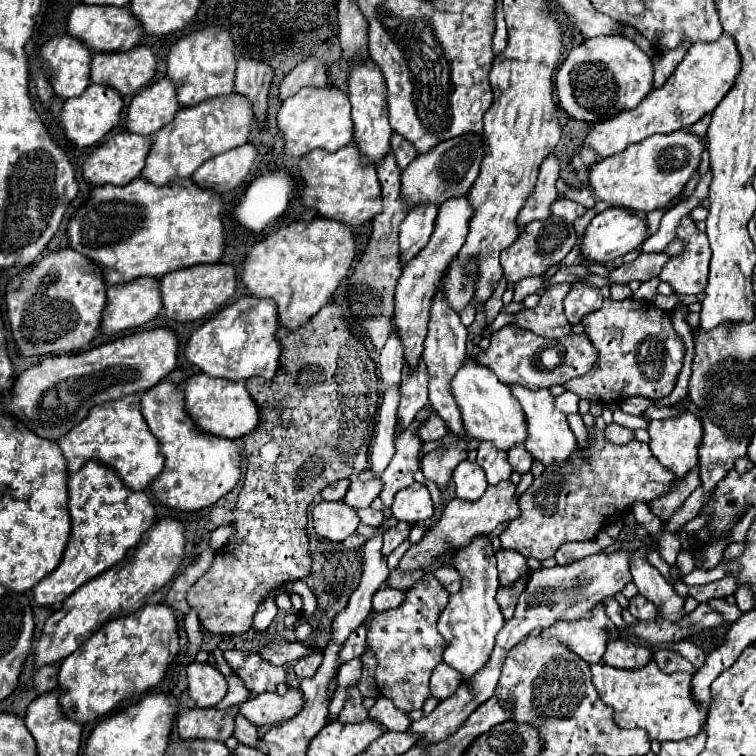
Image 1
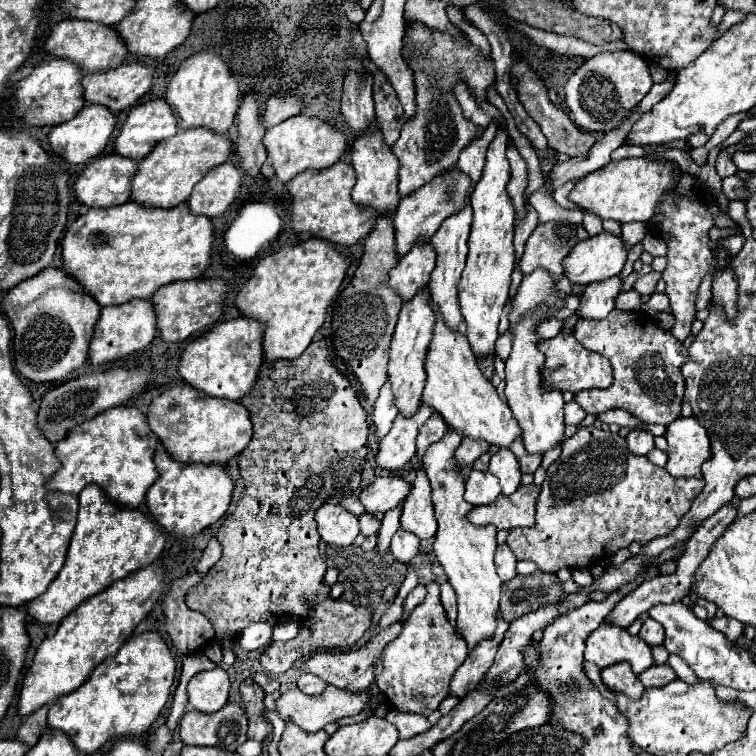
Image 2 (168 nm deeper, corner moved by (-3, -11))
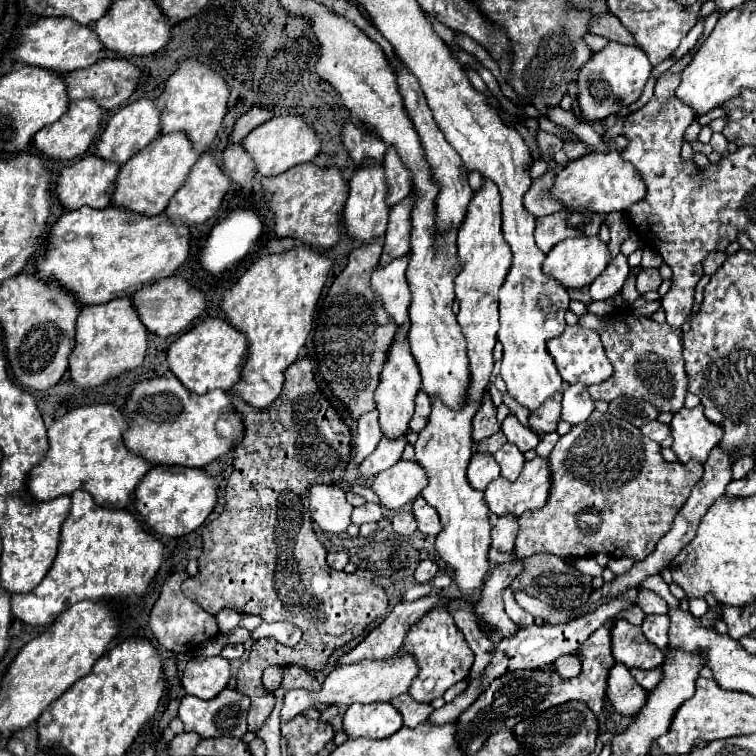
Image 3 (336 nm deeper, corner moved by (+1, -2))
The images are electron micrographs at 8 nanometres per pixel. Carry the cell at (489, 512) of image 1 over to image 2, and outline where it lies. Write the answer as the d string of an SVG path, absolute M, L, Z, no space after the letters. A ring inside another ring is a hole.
M520 485L512 495L504 497L498 495L494 503L474 507L466 519L476 525L494 525L496 529L516 529L516 527L532 527L536 523L534 519L534 503L540 493L540 487L536 485Z

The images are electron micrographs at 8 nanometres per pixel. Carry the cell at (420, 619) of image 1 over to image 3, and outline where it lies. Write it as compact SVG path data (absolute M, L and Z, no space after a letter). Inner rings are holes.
M442 608L430 610L416 626L408 630L402 650L410 652L418 660L418 666L420 666L420 674L412 682L412 688L410 688L412 698L416 698L418 702L432 702L434 698L442 698L450 686L468 678L472 662L474 662L474 654L470 646L466 644L464 636L456 628L452 616Z

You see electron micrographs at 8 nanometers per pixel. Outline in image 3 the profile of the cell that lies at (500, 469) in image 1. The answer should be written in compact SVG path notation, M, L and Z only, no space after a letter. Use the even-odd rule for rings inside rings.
M504 444L496 454L494 454L496 462L500 464L502 468L502 476L508 478L510 482L514 482L520 472L522 472L522 466L524 466L524 456L522 452L514 446L514 444Z

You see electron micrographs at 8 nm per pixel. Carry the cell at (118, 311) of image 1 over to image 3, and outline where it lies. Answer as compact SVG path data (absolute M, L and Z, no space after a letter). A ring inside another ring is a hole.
M116 298L108 304L84 306L76 320L74 348L70 352L70 380L74 386L86 390L102 386L104 382L138 368L146 356L148 332L132 308L130 298Z

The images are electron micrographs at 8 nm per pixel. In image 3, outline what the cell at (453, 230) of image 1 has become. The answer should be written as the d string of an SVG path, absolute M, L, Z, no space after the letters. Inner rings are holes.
M398 332L392 348L388 352L388 362L382 370L378 390L374 394L374 402L376 402L376 410L378 410L378 422L380 422L380 428L382 428L384 436L398 438L398 436L404 436L408 432L408 422L414 414L414 398L416 398L420 386L422 386L420 372L418 372L414 356L410 352L408 338L406 338L406 334Z

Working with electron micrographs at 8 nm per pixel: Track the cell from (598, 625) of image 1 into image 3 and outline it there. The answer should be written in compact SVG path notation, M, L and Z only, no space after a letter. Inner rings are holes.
M616 620L612 628L612 654L616 662L626 668L654 670L662 666L664 652L648 642L642 634L642 628L632 626L626 620Z

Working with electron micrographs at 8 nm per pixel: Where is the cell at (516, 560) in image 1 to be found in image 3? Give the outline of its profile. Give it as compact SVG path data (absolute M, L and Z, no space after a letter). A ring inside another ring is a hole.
M504 514L504 518L498 518L496 526L492 528L492 546L500 552L514 552L514 540L516 540L516 526L518 518L512 518L512 514Z

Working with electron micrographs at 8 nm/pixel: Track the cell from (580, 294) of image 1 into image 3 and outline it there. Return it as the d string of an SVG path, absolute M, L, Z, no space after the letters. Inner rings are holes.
M618 254L614 260L610 260L604 274L600 274L600 278L596 278L592 282L592 286L590 286L592 300L608 300L610 296L618 294L622 284L626 282L628 274L630 274L630 266L626 262L626 256Z

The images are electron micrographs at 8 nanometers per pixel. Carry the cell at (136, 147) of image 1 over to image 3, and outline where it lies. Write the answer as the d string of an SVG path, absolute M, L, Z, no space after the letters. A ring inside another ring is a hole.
M96 156L64 168L56 180L58 202L66 210L78 210L90 206L102 210L110 204L114 182L120 166Z

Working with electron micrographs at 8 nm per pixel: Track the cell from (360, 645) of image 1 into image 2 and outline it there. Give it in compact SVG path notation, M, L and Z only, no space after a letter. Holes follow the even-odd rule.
M328 685L326 691L322 695L304 695L300 689L290 689L286 693L282 693L282 697L278 699L278 715L288 723L294 721L300 729L308 731L308 733L316 733L320 729L324 729L328 723L334 723L346 715L356 715L360 713L368 703L368 693L350 693L350 691L342 691L334 685Z

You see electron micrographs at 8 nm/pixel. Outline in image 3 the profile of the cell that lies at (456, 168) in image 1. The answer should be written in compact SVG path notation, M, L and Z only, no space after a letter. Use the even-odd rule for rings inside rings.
M408 196L404 198L400 204L392 206L390 210L390 222L388 222L388 230L386 230L386 242L384 242L384 250L380 256L380 264L386 266L388 262L392 262L394 258L406 256L410 252L410 210L412 210L414 198Z

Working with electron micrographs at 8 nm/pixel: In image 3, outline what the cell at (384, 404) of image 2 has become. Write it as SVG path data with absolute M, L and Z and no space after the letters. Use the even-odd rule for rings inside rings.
M372 410L358 420L358 430L354 436L354 450L352 450L354 464L362 464L364 458L368 458L372 450L378 446L380 438L382 438L382 432L378 426L378 410Z

